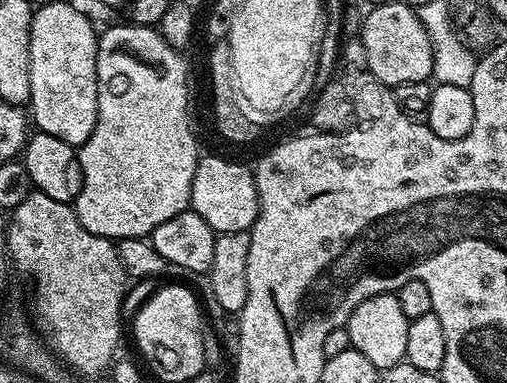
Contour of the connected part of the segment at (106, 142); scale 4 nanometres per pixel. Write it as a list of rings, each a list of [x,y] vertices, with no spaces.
[[[113,26],[110,30],[102,29],[97,39],[97,123],[89,139],[79,148],[81,171],[83,172],[83,188],[79,192],[75,203],[77,219],[87,228],[87,232],[95,232],[104,238],[120,240],[122,238],[144,238],[152,235],[163,220],[171,220],[171,216],[181,214],[190,209],[191,184],[195,180],[195,168],[199,151],[197,151],[197,138],[189,127],[189,74],[185,71],[185,62],[181,59],[182,51],[176,46],[167,44],[161,35],[160,29],[152,26]]]

